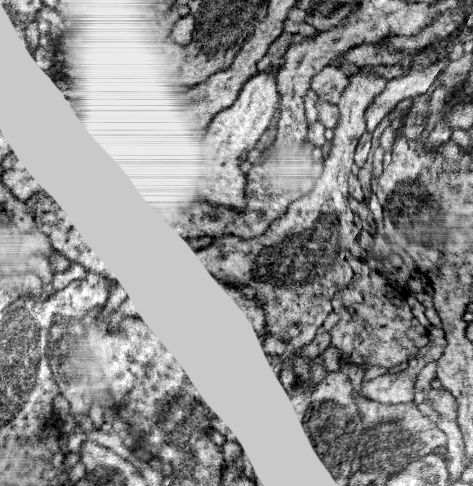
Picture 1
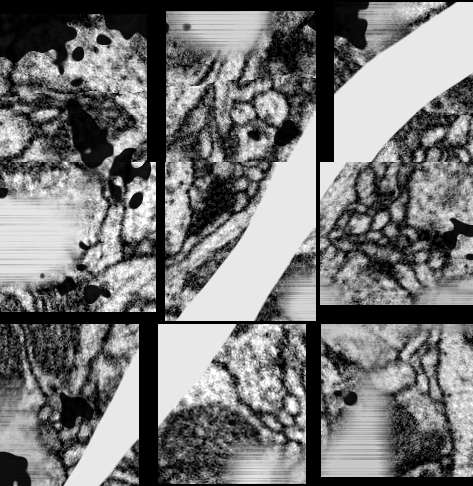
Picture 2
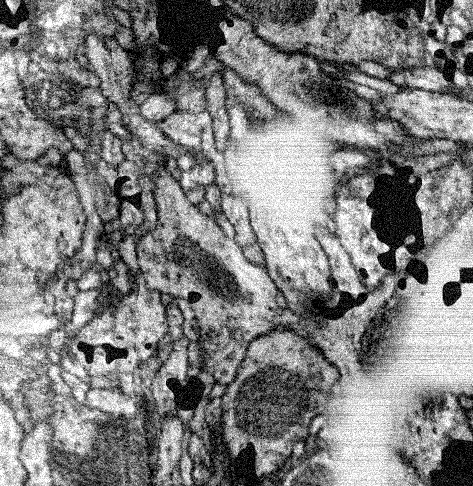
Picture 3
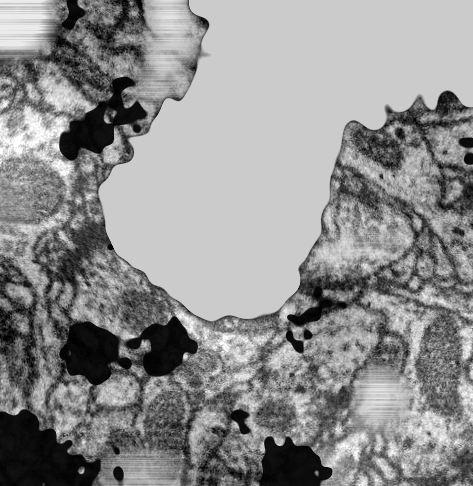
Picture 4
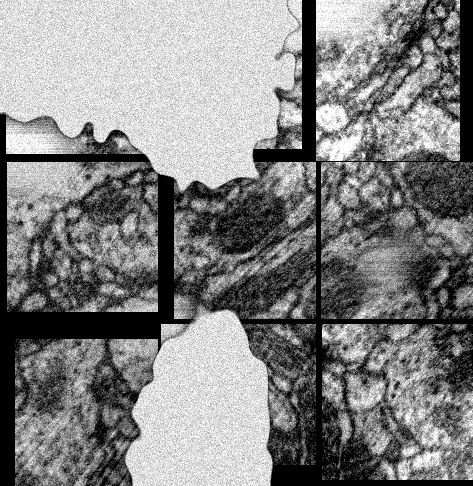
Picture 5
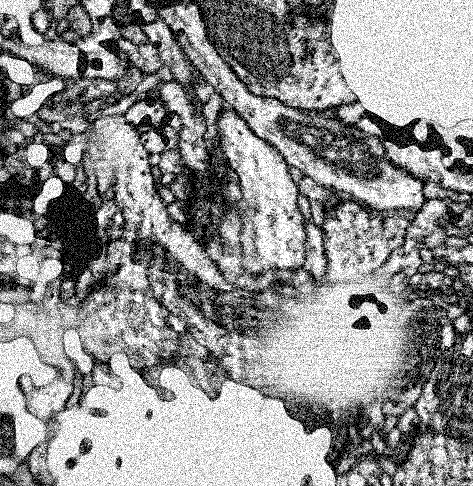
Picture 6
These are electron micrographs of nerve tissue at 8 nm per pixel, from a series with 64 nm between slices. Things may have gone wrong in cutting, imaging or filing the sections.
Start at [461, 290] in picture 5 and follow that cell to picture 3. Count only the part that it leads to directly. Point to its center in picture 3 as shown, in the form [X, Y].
[7, 346]

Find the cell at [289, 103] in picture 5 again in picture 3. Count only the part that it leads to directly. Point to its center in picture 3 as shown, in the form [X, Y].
[159, 107]

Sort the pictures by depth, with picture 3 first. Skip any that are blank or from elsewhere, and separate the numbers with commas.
3, 2, 6, 1, 4, 5

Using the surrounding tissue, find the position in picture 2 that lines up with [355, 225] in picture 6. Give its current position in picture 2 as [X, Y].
[69, 189]

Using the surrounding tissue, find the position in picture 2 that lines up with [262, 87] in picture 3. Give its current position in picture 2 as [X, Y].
[185, 116]

